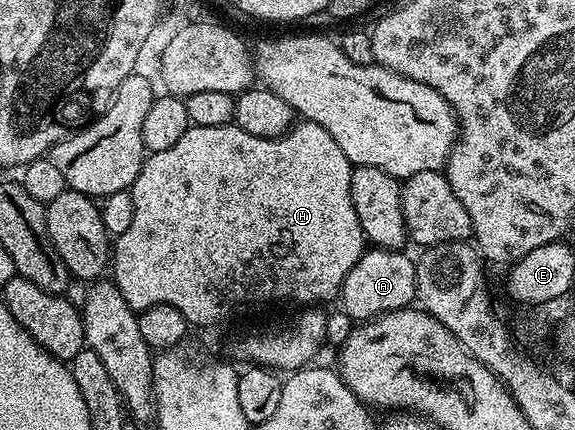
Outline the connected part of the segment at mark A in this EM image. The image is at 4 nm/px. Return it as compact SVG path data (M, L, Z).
M370 247L362 252L359 262L351 266L351 274L343 282L339 293L341 308L353 319L353 322L372 320L374 316L382 316L384 312L394 312L400 308L408 308L417 300L417 265L414 257L408 256L408 251L396 248Z

